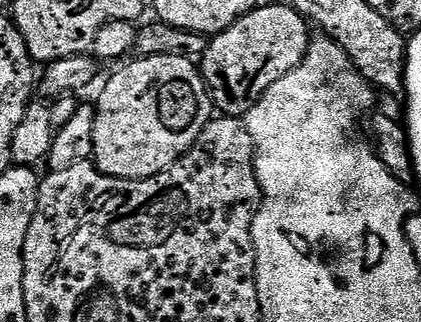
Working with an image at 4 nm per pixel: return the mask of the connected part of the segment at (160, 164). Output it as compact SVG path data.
M144 56L134 57L134 62L126 61L122 70L117 70L109 78L109 83L101 90L101 95L95 101L97 119L95 120L95 132L93 133L93 158L98 170L102 170L107 176L116 178L153 178L159 172L163 172L173 163L177 162L195 144L197 137L203 132L203 128L211 121L215 114L213 100L209 96L209 90L205 86L205 80L201 76L198 63L191 58L183 56Z

